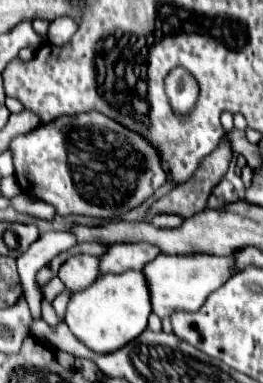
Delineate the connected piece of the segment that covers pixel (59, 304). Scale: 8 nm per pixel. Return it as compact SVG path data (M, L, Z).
M62 291L62 293L60 293L60 295L56 295L56 299L52 301L52 307L56 309L58 319L64 319L64 313L66 313L66 303L70 301L70 295L72 295L72 291Z

